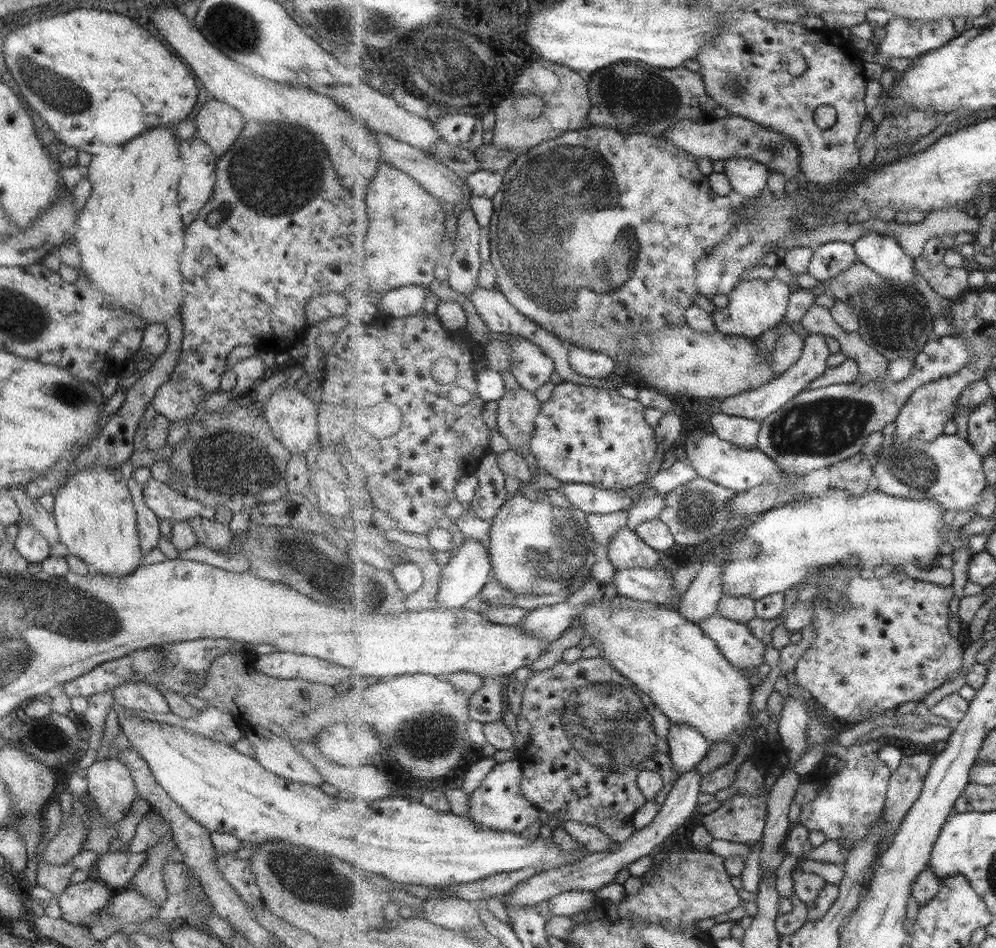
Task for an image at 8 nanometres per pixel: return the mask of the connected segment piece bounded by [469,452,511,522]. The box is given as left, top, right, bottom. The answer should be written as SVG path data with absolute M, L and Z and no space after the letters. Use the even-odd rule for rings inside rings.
M489 452L483 459L482 466L478 467L478 472L475 474L479 489L476 498L469 504L476 511L476 514L489 522L494 521L502 507L509 501L511 495L506 490L506 473L501 469L498 460L498 453Z

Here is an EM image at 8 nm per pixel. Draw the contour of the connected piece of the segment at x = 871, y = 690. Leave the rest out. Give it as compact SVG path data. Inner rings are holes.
M863 566L826 567L808 574L804 586L798 592L795 605L804 602L814 603L818 615L819 638L806 652L796 669L799 685L813 694L813 701L823 705L843 724L851 725L865 720L865 714L883 714L902 704L916 702L924 694L944 686L950 674L964 670L962 642L951 631L949 602L956 598L953 586L944 588L940 584L923 582L917 576L912 577L906 571L872 580L862 578Z

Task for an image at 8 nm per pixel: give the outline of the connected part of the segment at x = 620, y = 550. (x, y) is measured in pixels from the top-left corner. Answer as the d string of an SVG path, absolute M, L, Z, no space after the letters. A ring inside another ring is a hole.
M622 528L609 545L612 563L618 570L658 569L660 553L648 545L634 530Z

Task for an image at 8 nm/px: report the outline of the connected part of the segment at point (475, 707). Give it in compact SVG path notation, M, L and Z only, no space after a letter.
M505 676L484 678L480 690L472 694L471 717L473 720L485 724L496 722L504 718L504 684Z

